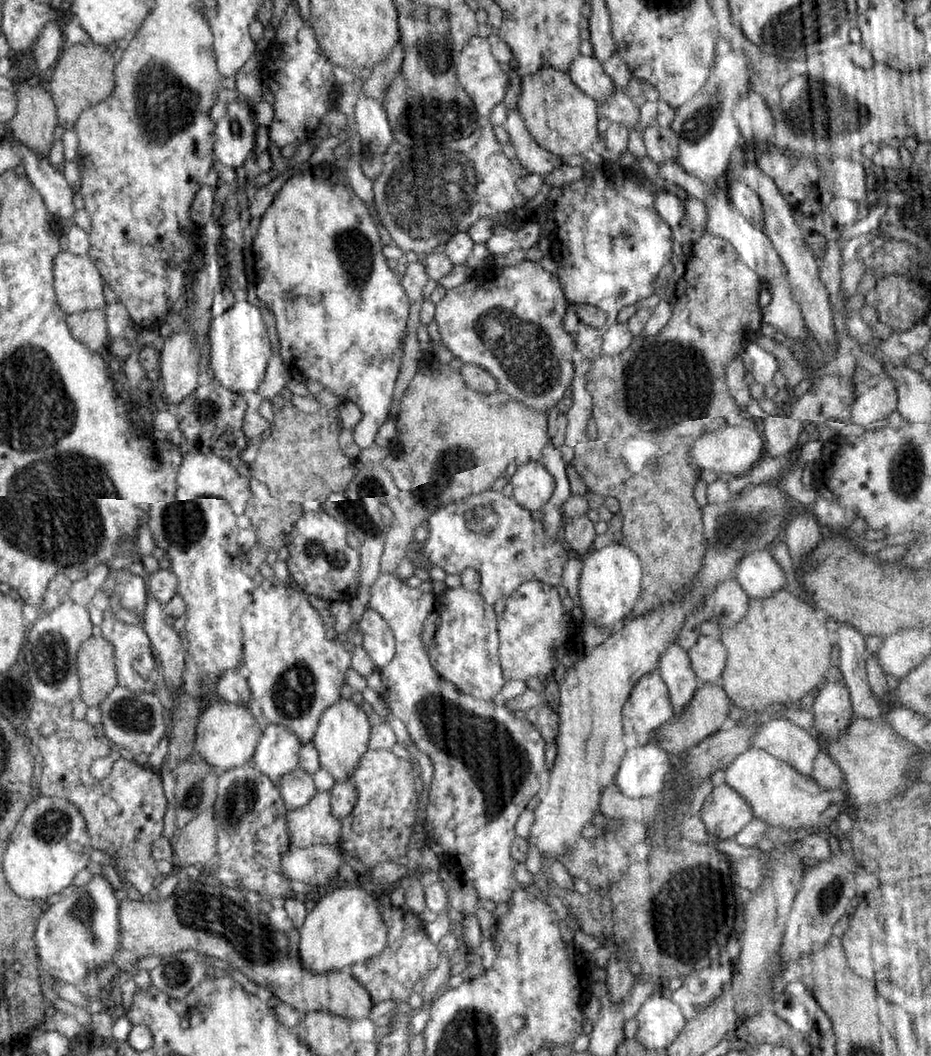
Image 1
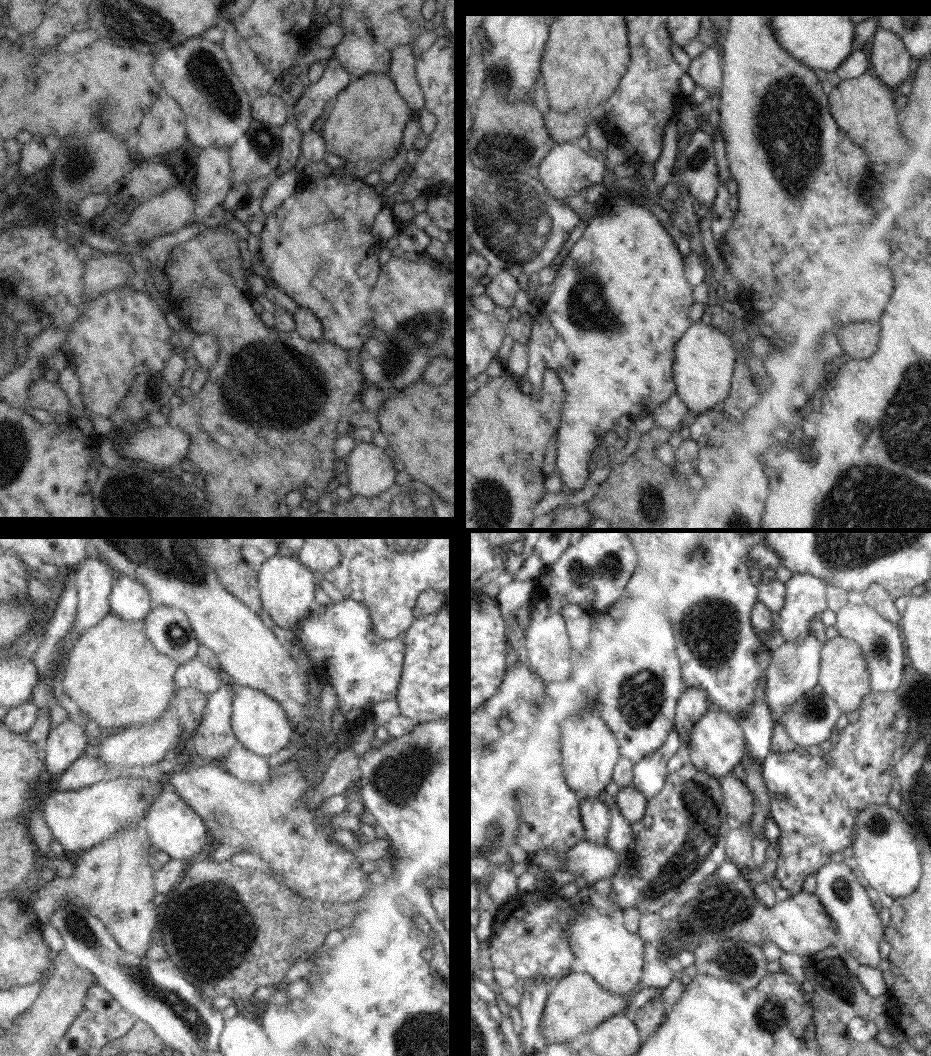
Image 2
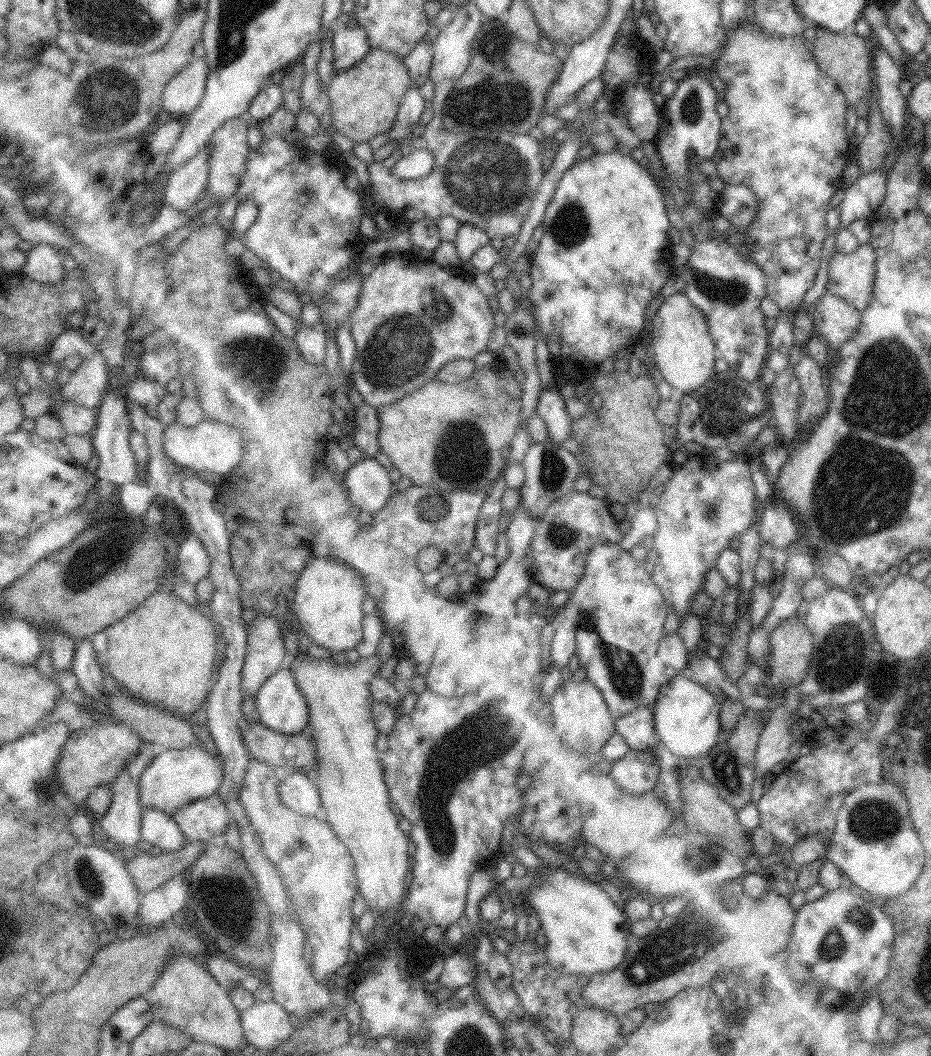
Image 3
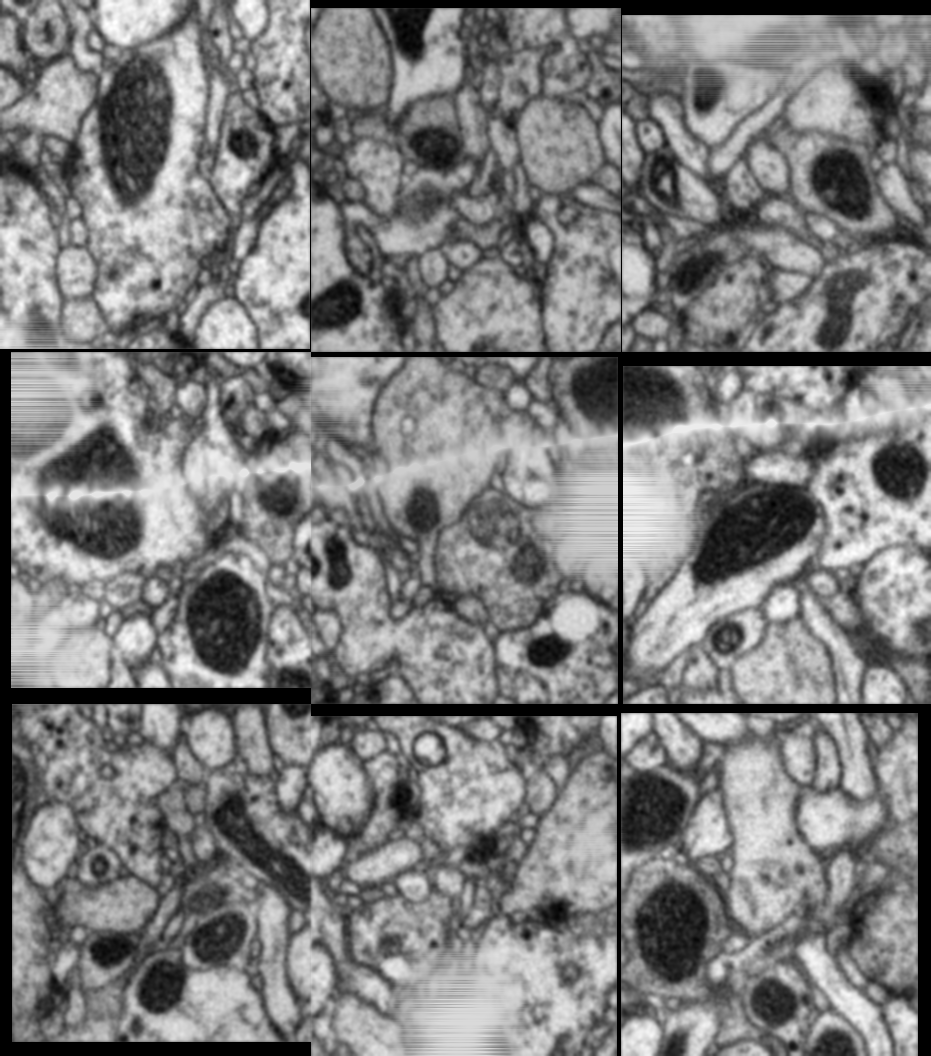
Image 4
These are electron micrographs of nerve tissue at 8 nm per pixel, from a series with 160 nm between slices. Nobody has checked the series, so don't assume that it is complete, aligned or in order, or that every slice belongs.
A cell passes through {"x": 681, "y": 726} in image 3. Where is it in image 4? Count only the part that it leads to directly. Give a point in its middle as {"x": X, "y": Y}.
{"x": 210, "y": 738}

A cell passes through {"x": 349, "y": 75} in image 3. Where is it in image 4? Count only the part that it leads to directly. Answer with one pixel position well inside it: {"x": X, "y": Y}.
{"x": 558, "y": 143}

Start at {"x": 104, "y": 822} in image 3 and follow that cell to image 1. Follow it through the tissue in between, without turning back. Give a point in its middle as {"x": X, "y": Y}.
{"x": 796, "y": 747}

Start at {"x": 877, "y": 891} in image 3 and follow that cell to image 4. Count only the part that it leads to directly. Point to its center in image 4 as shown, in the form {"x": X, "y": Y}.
{"x": 53, "y": 838}

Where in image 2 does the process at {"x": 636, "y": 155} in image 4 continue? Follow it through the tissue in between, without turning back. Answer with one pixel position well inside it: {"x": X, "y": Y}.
{"x": 309, "y": 112}

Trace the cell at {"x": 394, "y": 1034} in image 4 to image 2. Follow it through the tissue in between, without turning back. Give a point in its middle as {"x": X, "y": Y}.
{"x": 578, "y": 1005}

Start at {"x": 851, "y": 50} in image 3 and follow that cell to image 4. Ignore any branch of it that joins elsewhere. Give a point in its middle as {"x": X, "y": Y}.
{"x": 63, "y": 95}

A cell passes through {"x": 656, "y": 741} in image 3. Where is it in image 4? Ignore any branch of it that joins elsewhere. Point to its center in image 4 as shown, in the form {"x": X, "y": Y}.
{"x": 289, "y": 784}

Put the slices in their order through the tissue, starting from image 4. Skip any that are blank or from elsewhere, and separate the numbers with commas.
4, 2, 1, 3

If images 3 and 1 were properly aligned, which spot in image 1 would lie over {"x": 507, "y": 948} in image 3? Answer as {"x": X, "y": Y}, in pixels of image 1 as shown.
{"x": 428, "y": 940}

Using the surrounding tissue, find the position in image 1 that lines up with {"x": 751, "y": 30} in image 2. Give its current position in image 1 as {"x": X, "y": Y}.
{"x": 188, "y": 8}

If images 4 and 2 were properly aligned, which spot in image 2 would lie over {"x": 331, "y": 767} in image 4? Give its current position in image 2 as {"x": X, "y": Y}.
{"x": 595, "y": 753}

